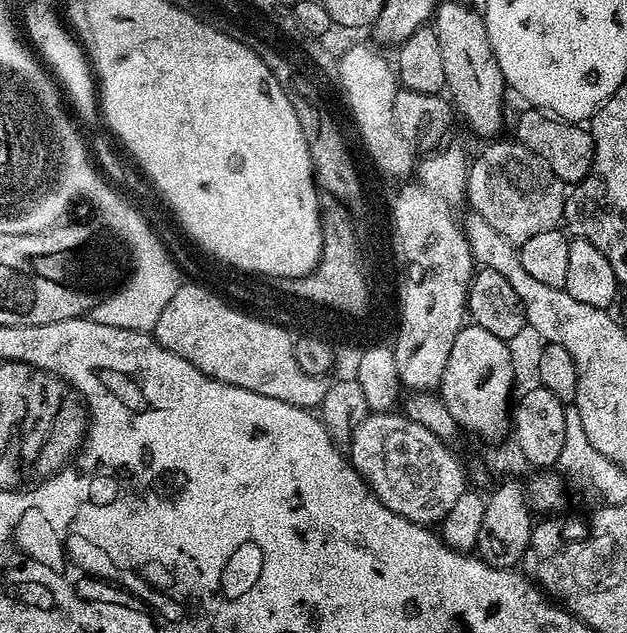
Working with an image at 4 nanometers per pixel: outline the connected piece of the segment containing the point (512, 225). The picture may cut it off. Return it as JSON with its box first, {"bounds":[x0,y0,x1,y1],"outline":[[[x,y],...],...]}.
{"bounds":[466,140,568,246],"outline":[[[501,140],[487,143],[490,145],[475,160],[473,157],[466,174],[466,200],[484,222],[504,234],[509,244],[520,246],[528,242],[528,238],[558,228],[563,223],[562,211],[568,188],[540,157],[532,154],[532,150],[517,142],[509,144]]]}

